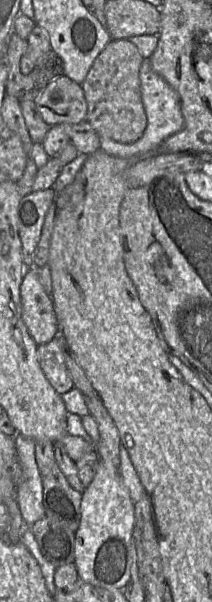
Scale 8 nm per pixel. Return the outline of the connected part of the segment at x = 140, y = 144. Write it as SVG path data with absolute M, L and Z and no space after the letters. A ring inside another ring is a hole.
M143 58L139 79L142 103L147 117L146 129L143 135L131 144L123 144L110 138L99 137L99 150L109 155L124 159L142 159L158 154L157 151L163 141L183 128L184 118L181 112L179 96L161 76L152 70L149 58Z

